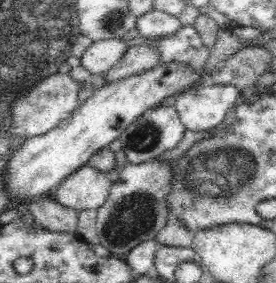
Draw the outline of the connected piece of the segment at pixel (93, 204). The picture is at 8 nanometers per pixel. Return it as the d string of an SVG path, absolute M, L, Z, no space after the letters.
M89 164L82 165L58 186L53 199L65 207L83 211L98 209L105 203L112 181L106 173Z

